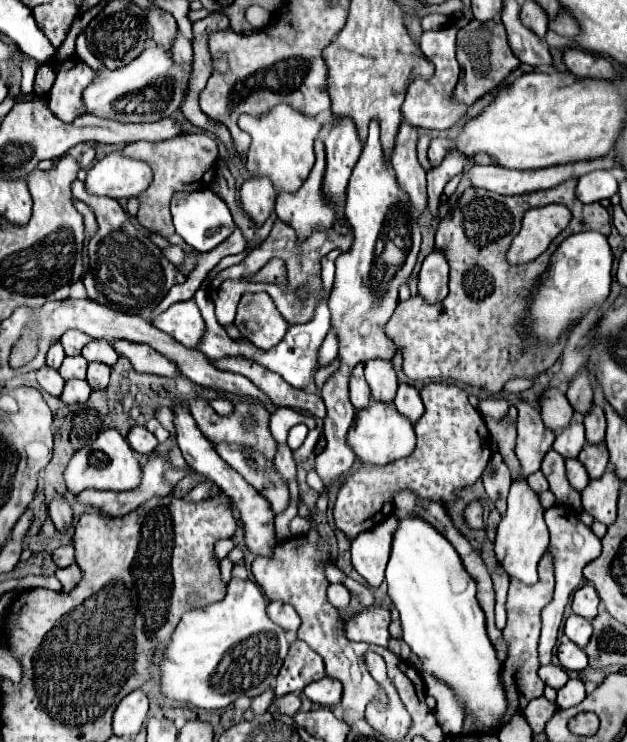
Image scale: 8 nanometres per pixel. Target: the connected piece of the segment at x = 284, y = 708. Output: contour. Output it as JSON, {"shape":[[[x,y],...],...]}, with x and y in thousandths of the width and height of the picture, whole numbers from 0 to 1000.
{"shape":[[[459,935],[459,938],[450,938],[450,941],[440,941],[437,949],[443,951],[443,957],[456,965],[469,965],[475,957],[478,957],[478,941],[472,935]]]}

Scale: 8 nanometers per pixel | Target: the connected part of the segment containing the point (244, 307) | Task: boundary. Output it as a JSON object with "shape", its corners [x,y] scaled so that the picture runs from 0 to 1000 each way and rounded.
{"shape":[[[424,394],[389,396],[373,437],[389,456],[418,472],[440,466],[463,442]]]}

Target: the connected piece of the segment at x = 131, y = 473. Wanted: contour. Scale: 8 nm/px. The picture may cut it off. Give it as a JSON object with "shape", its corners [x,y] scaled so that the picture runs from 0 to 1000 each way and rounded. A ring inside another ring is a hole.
{"shape":[[[185,580],[163,582],[144,601],[128,604],[108,623],[102,633],[102,647],[108,663],[124,668],[137,658],[156,660],[207,660],[223,652],[223,625],[214,615],[214,606],[201,598],[201,590]]]}

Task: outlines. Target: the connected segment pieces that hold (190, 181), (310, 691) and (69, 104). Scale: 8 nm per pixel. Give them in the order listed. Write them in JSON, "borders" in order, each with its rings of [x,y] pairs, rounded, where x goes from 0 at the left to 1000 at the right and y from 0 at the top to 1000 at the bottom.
{"borders":[[[[293,181],[293,183],[281,183],[278,189],[262,189],[262,191],[211,191],[198,199],[198,208],[236,218],[246,229],[246,243],[236,251],[236,256],[230,256],[223,264],[217,264],[223,270],[223,283],[217,288],[220,299],[230,307],[236,307],[239,313],[249,313],[255,318],[268,318],[278,313],[274,294],[271,294],[274,261],[287,259],[287,256],[335,253],[335,248],[341,243],[348,194],[332,181],[300,181],[300,183]]],[[[514,914],[507,919],[498,919],[485,927],[485,935],[491,943],[510,951],[533,951],[545,941],[545,922],[533,914]]],[[[108,78],[93,89],[86,116],[80,121],[77,143],[80,148],[102,164],[115,164],[128,154],[137,151],[131,140],[131,124],[147,108],[153,97],[134,86],[128,78]]]]}

